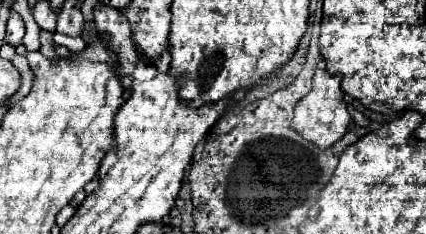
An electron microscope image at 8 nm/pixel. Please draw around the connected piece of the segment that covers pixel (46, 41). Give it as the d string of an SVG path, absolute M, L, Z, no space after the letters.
M41 29L41 53L47 53L47 57L57 57L57 53L53 51L53 33L51 31L43 31Z

